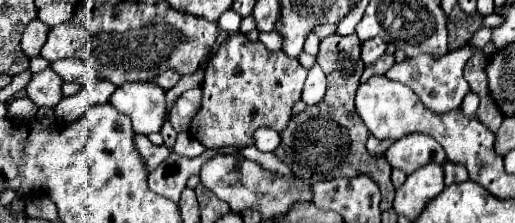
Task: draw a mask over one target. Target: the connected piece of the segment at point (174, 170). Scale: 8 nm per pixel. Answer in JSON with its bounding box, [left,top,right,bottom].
[150,148,220,200]

